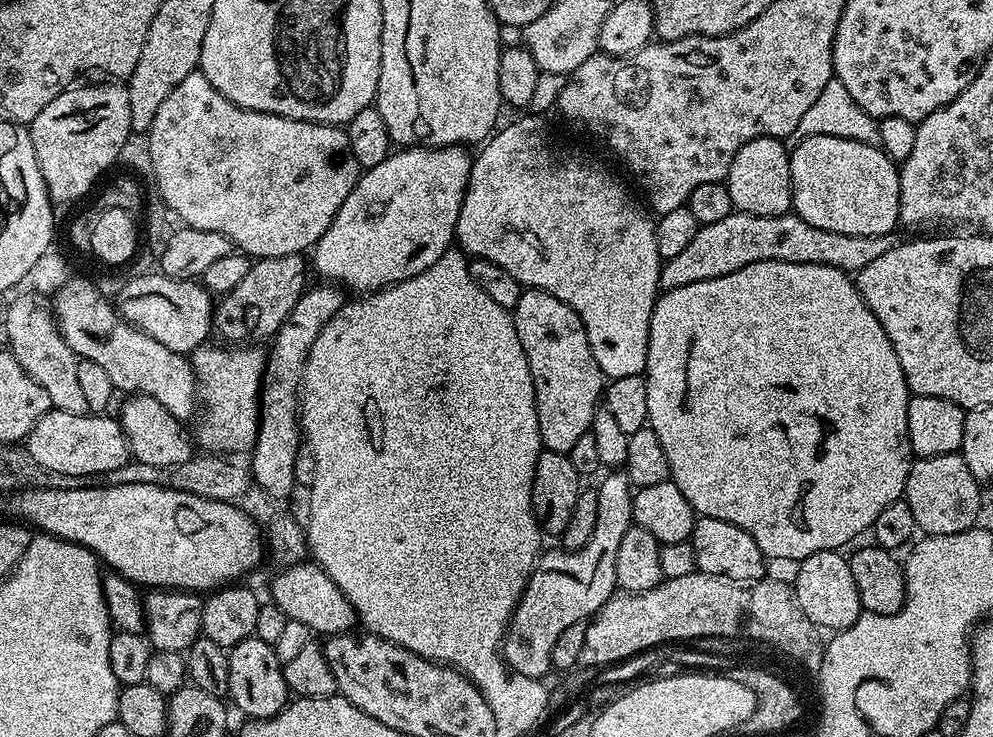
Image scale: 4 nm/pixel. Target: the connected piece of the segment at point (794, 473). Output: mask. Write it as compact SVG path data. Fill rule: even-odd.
M777 260L754 262L750 266L742 266L742 270L734 270L734 274L722 274L718 278L710 278L706 282L690 282L690 286L667 289L657 299L652 311L650 334L648 335L648 367L646 369L647 427L652 428L654 434L658 434L658 442L662 442L662 450L666 450L669 477L676 483L678 490L682 490L682 494L686 494L686 502L690 502L690 506L697 514L710 518L722 518L722 522L730 522L734 526L738 526L738 530L746 530L746 534L750 534L750 538L754 538L754 542L758 542L758 550L762 550L762 554L769 561L792 560L791 562L799 562L815 552L843 549L845 547L843 544L850 543L855 536L860 536L863 532L865 535L871 529L874 518L878 518L878 514L882 514L882 510L886 510L886 506L890 506L890 502L903 497L908 471L914 459L908 437L909 399L908 383L902 374L898 354L894 354L894 346L890 342L886 330L880 325L878 318L874 318L870 306L866 306L862 294L856 289L855 279L849 273L834 266L778 262Z

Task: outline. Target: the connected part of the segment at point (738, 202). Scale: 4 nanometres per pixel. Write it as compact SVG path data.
M763 136L746 142L730 162L726 183L735 211L759 216L782 216L793 211L790 152L783 139Z

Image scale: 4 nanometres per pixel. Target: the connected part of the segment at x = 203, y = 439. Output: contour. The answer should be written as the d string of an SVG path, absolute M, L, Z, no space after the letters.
M201 346L196 349L195 352L191 353L190 361L192 364L193 370L196 372L196 382L197 385L202 386L199 389L198 396L199 399L202 401L202 411L199 413L200 416L200 425L197 426L196 432L194 428L194 440L197 445L200 444L202 447L201 449L207 450L209 453L212 454L232 454L228 452L236 452L240 448L240 444L245 444L245 446L251 445L254 440L254 433L256 431L256 426L258 423L258 417L260 415L260 386L264 379L264 366L266 363L266 352L265 349L262 347L261 349L258 348L260 346L228 346L228 349L225 352L219 352L216 348L208 348L209 346Z

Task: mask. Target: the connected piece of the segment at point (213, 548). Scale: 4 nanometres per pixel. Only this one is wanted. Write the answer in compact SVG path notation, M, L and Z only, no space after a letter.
M113 482L105 488L26 488L17 491L12 498L13 510L25 516L20 518L33 529L88 548L107 567L109 564L113 573L124 576L137 586L149 584L147 587L152 590L216 590L229 582L239 581L236 579L246 575L266 552L262 529L248 513L226 502L202 498L163 484Z

